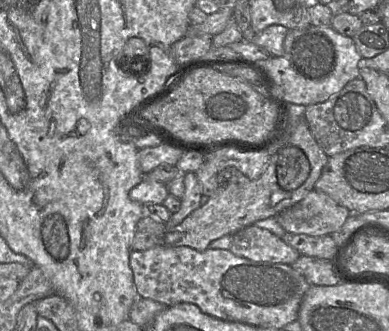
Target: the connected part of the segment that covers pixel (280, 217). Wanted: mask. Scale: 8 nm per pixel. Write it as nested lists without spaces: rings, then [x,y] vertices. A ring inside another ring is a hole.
[[[313,189],[301,201],[283,210],[275,217],[288,233],[321,236],[340,231],[349,215],[349,209],[336,203],[326,193]]]

